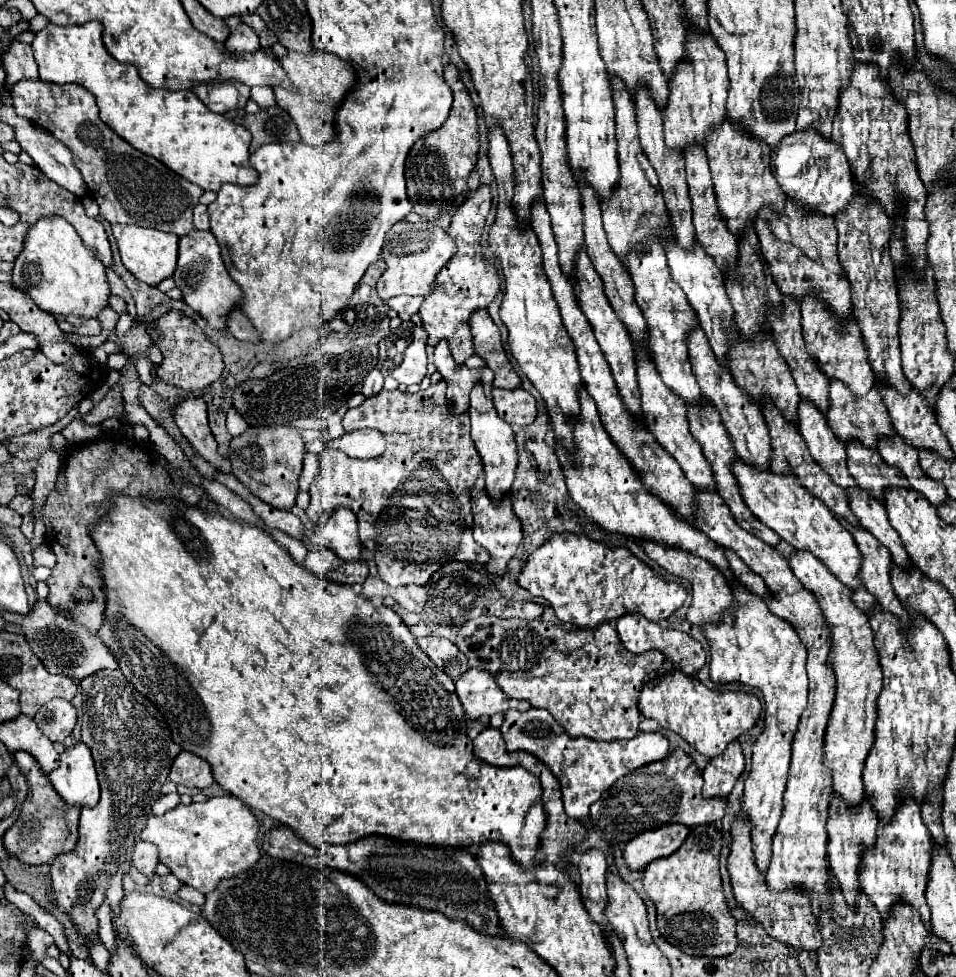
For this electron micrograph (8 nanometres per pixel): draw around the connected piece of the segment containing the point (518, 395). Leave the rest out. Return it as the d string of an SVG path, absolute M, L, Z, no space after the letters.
M523 387L505 391L493 389L493 405L501 419L505 419L513 427L525 427L535 421L535 399Z

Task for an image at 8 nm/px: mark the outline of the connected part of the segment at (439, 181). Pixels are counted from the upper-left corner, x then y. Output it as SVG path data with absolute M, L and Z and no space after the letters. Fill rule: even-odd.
M455 65L445 67L445 79L453 87L453 107L447 121L437 129L427 133L413 145L409 159L413 159L411 169L407 169L407 193L413 203L419 201L445 201L445 203L463 203L469 187L467 179L477 163L479 151L479 125L477 125L477 111L475 105L459 79L459 71ZM415 167L415 169L413 169Z

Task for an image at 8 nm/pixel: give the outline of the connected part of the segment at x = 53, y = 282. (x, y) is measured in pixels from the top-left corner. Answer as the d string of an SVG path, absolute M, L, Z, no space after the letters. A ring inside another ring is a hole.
M61 217L37 221L27 233L25 247L15 259L11 285L25 291L39 309L51 315L79 315L85 319L99 317L109 305L109 283L105 267L95 253L83 245L77 231Z

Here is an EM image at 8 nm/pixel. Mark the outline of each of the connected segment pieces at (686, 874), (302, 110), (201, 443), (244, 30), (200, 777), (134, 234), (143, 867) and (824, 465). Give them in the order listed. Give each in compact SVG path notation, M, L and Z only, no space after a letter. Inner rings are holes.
M709 825L691 827L691 833L679 847L679 853L653 861L643 871L643 887L657 907L657 927L661 935L687 955L727 957L737 949L735 919L725 903L719 875L721 847L723 835L719 831Z
M317 51L311 55L303 53L289 53L287 57L281 59L281 65L291 79L291 83L297 87L297 91L287 91L287 89L275 89L277 105L283 107L295 121L301 141L309 145L323 145L329 143L335 137L335 113L347 97L357 81L357 73L351 63L339 59L337 55L329 51Z
M181 399L173 407L173 421L195 451L217 471L231 473L229 461L217 453L217 441L207 423L207 403L199 399Z
M227 17L225 23L229 27L229 37L225 41L229 53L239 55L239 53L253 53L259 49L259 37L239 17Z
M181 751L171 765L169 779L177 785L205 789L213 783L213 773L211 773L211 767L207 761L203 761L197 755L191 755L187 751Z
M113 225L113 237L119 245L119 253L123 259L123 265L143 283L147 285L159 285L163 279L171 277L177 265L177 247L179 247L179 237L175 233L163 233L151 227L123 227L123 225Z
M137 841L133 849L133 867L139 873L151 877L155 871L155 865L157 865L157 849L153 849L151 843Z
M803 401L799 405L799 433L805 439L813 461L833 479L835 485L841 489L859 487L847 473L847 453L843 441L831 433L823 413L819 413L819 409L811 409L811 405L803 405Z

